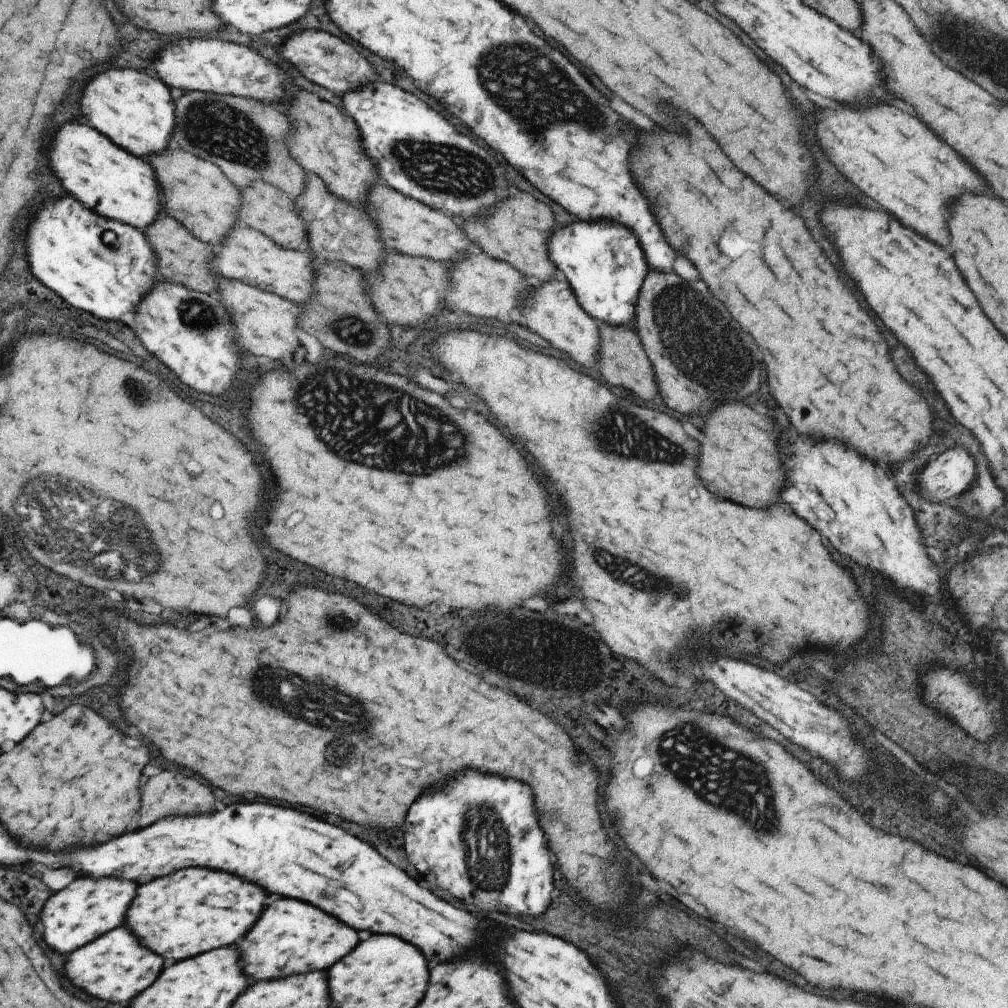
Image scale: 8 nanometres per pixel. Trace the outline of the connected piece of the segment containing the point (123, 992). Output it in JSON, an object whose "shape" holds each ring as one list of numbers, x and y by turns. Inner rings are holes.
{"shape":[[123,926,102,934,99,938,80,946,69,954,69,968,65,960,65,972,69,974,71,982,85,990,89,996,97,996,105,1002,123,1004,129,998,137,996,145,990,153,980,159,976,163,968,163,958,155,952,147,950,139,940]]}

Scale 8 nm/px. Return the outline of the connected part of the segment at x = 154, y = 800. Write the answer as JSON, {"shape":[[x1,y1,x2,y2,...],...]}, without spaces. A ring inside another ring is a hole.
{"shape":[[163,770,157,776,149,778,139,788,139,794,141,794,141,808,137,812,137,820,131,822,131,828,133,828,133,824,135,824,135,828,143,828,143,826,147,826,147,824,151,824,163,816,169,816,169,814,175,814,175,816,181,814,183,816,213,810,213,796,211,796,209,788,199,784,195,778,183,776,183,774,173,772,173,770]]}

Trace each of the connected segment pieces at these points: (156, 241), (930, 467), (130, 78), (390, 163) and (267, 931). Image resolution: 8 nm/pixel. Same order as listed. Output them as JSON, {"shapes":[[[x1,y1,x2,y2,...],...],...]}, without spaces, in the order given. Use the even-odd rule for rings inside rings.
{"shapes":[[[159,214,151,224,147,224,141,230,147,239,147,244,151,245,151,250,155,254,155,264,161,276,167,281,181,284,185,288,203,294,216,294,217,282,215,273,209,268,207,260,211,258,213,247,197,240,180,222,171,216]],[[955,446,953,450,945,450,931,464,927,464,923,468,923,472,919,474,919,482,925,486,925,492,931,498,941,498,941,500,967,490,969,484,973,482,973,478,975,478,975,462,973,462,971,454,961,446]],[[115,68,95,76,93,84,89,82,83,92,81,112,97,132,137,157,163,152,175,124,174,100,169,95,169,87,159,78,135,70]],[[376,78,367,86,343,92,341,100,341,111,355,122,359,132,359,146,363,148,365,156,374,161,380,182,386,183,399,194,444,211,454,218,463,219,490,214,503,198,513,193,512,188,507,188,503,170,483,146,479,146,473,138,457,132,449,122,445,122,441,114,431,110,413,94,407,94,401,88]],[[279,898,263,910,263,916,257,918,253,928,239,944,241,966,251,980,269,980,297,972,327,970,331,964,335,964,335,960,343,958,351,948,355,948,357,940,359,938,353,928,341,924,337,918,331,918,319,908,301,900]]]}

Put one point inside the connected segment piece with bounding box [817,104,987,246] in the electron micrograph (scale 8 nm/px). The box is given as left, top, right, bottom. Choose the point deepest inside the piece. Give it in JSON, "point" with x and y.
{"point":[916,176]}

